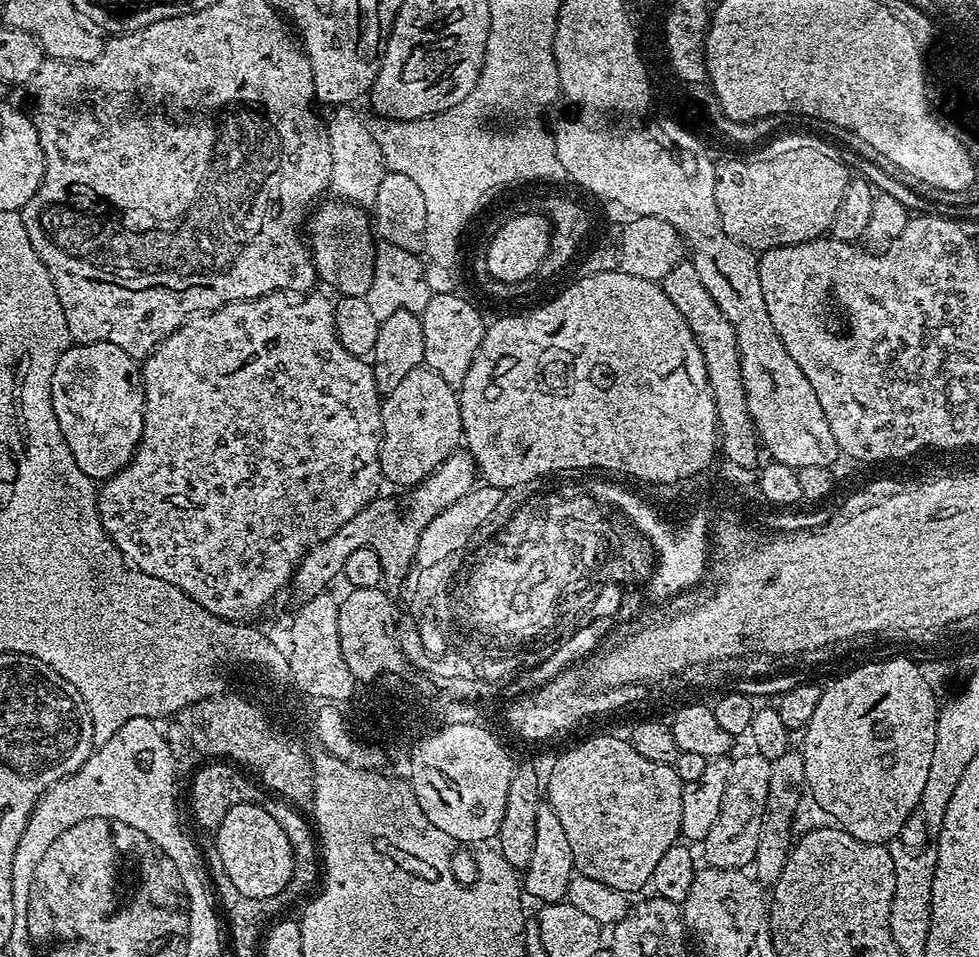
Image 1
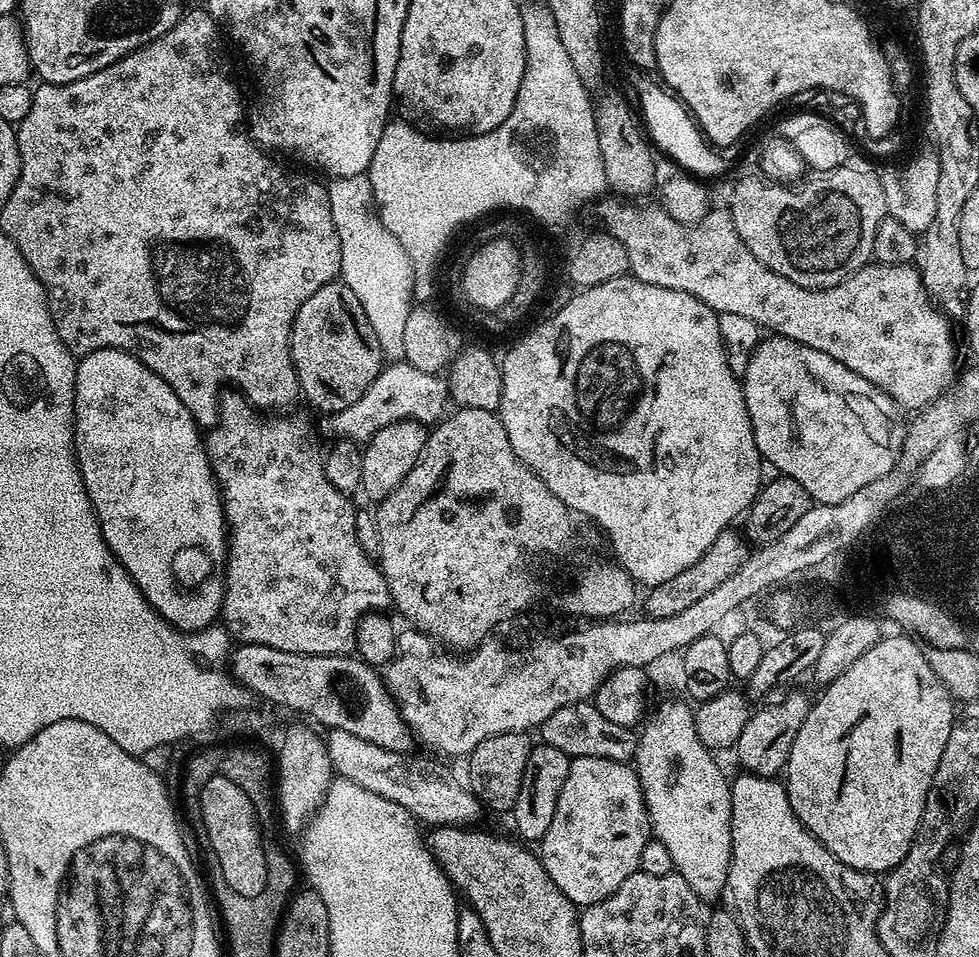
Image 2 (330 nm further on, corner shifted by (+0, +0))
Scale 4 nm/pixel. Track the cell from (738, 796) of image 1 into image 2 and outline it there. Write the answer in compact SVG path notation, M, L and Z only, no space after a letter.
M792 690L786 702L778 706L764 704L749 715L746 726L742 726L742 734L738 734L738 742L734 749L736 760L741 764L745 773L754 776L775 777L785 771L788 755L794 746L794 738L798 738L798 730L808 717L810 700L802 693Z

